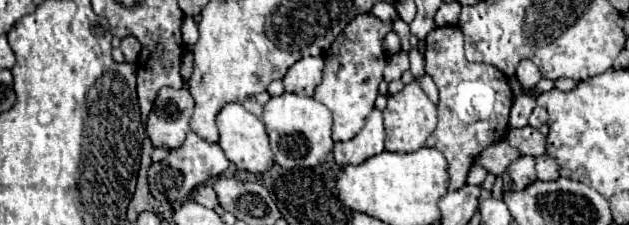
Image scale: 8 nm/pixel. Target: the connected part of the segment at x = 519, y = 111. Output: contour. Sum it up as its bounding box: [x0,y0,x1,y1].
[509,96,537,128]

